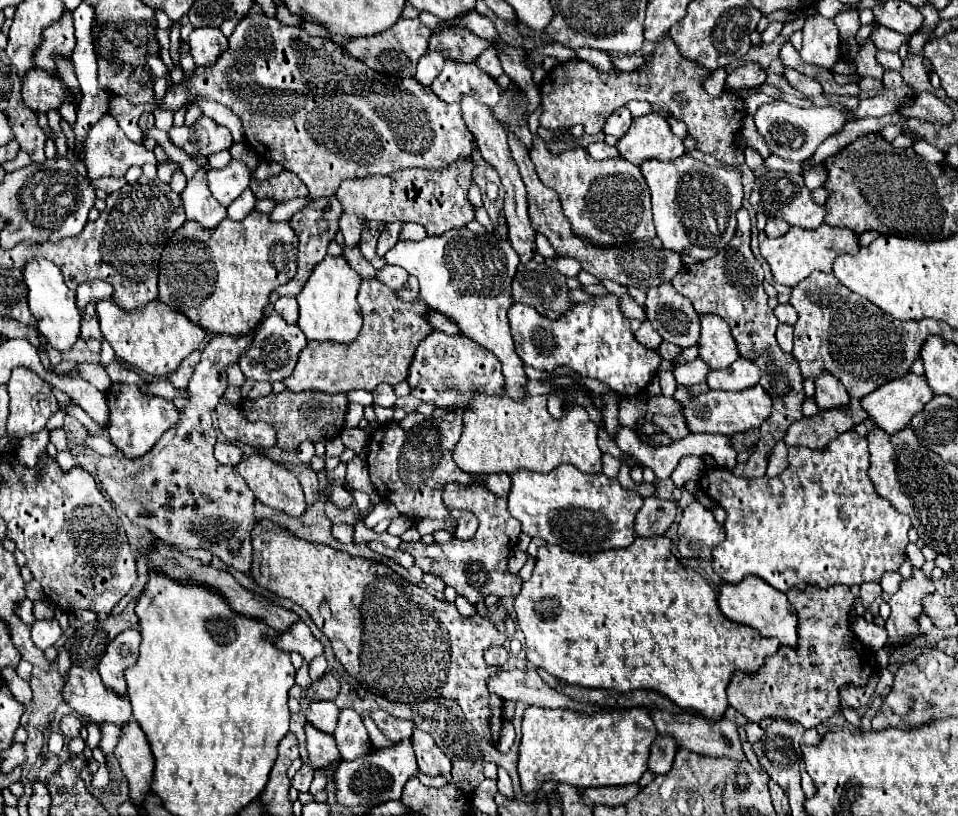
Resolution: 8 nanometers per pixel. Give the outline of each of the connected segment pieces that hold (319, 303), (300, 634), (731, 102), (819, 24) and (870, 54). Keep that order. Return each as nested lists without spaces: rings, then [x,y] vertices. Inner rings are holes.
[[[325,256],[321,260],[313,274],[309,276],[307,284],[303,286],[301,294],[297,296],[299,302],[299,328],[307,336],[307,340],[331,340],[331,342],[341,342],[349,344],[357,338],[361,330],[361,310],[357,302],[357,290],[359,290],[361,278],[359,274],[339,256]]]
[[[295,622],[289,630],[281,632],[277,638],[271,638],[271,642],[285,652],[299,652],[305,662],[311,662],[315,656],[323,654],[321,642],[315,640],[305,622]]]
[[[663,36],[657,42],[657,48],[651,52],[651,60],[647,60],[639,70],[607,74],[595,70],[591,64],[583,60],[573,60],[565,64],[557,64],[551,72],[547,72],[541,84],[541,128],[557,130],[571,128],[575,124],[583,124],[587,134],[599,134],[603,130],[607,118],[621,106],[631,100],[647,100],[657,110],[675,116],[687,124],[687,132],[697,140],[697,150],[711,154],[723,166],[741,166],[745,162],[743,150],[735,146],[735,134],[739,132],[743,118],[747,114],[743,100],[733,90],[725,90],[719,98],[709,96],[703,90],[703,78],[709,72],[705,68],[697,68],[691,60],[685,60],[671,42],[671,36]]]
[[[813,16],[805,20],[803,26],[803,50],[801,58],[807,64],[833,68],[833,64],[839,60],[839,32],[833,20],[827,20],[823,16]]]
[[[867,40],[867,44],[865,44],[863,48],[859,48],[859,54],[857,54],[855,62],[857,62],[857,72],[859,72],[861,76],[883,78],[883,68],[877,64],[875,52],[877,52],[877,48],[873,46],[871,40]]]

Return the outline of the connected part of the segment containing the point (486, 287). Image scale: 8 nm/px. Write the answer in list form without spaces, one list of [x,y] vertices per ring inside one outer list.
[[[455,228],[439,236],[427,236],[421,242],[405,240],[397,242],[387,254],[387,264],[405,268],[419,280],[419,298],[431,310],[449,316],[463,336],[471,338],[481,348],[493,352],[503,364],[505,396],[511,400],[523,400],[527,396],[527,374],[523,360],[515,352],[507,310],[511,308],[511,282],[515,278],[519,256],[511,244],[503,238],[487,238],[467,228]]]

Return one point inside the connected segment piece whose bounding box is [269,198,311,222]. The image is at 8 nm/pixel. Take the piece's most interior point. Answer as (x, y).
(281, 212)

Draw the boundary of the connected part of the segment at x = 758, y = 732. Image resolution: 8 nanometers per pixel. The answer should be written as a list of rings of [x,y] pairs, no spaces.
[[[761,720],[761,722],[757,722],[757,724],[753,724],[753,722],[747,722],[743,728],[745,728],[745,732],[747,732],[747,742],[749,744],[755,744],[761,736],[763,736],[763,732],[765,732],[765,728],[771,724],[773,720]]]

